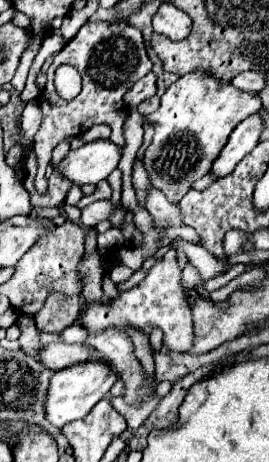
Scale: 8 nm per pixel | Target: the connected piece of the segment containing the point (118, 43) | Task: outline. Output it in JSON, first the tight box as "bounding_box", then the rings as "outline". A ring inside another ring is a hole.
{"bounding_box":[34,22,152,192],"outline":[[[86,22],[80,32],[54,56],[52,66],[48,68],[48,84],[44,86],[44,92],[36,98],[36,104],[42,110],[42,122],[34,138],[34,152],[38,158],[38,172],[34,178],[36,190],[46,192],[46,178],[44,170],[50,164],[52,150],[62,142],[72,136],[80,136],[82,132],[88,130],[88,126],[94,124],[108,124],[112,128],[110,142],[116,146],[124,148],[124,120],[128,112],[124,112],[124,102],[122,96],[130,88],[132,82],[140,80],[152,70],[152,62],[146,54],[142,32],[130,24],[112,24],[112,22]],[[70,64],[82,74],[82,92],[74,100],[62,100],[56,94],[54,88],[54,72],[58,66]]]}

